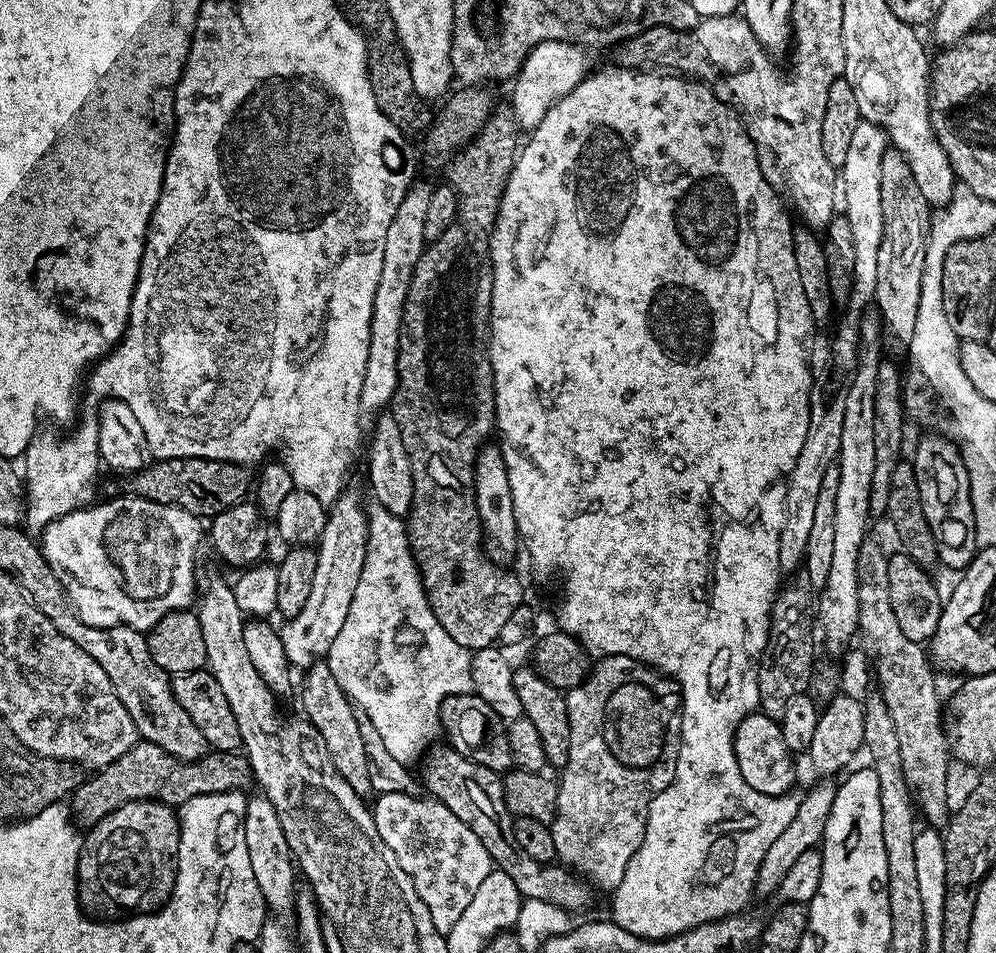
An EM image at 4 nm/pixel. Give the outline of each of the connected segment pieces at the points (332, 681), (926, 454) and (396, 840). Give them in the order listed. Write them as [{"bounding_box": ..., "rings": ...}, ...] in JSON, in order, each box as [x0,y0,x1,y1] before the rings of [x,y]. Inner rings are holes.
[{"bounding_box":[300,662,370,798],"rings":[[[317,662],[303,673],[304,689],[300,692],[300,700],[304,703],[303,715],[322,734],[328,755],[327,763],[333,772],[339,772],[347,780],[361,798],[369,795],[370,789],[364,773],[367,770],[367,760],[361,733],[354,718],[354,705],[348,695],[338,686],[338,678],[330,670],[327,662]],[[358,772],[358,773],[356,773]]]},{"bounding_box":[910,434,978,570],"rings":[[[933,434],[921,436],[916,444],[916,457],[911,457],[910,463],[918,478],[922,514],[926,514],[926,522],[930,522],[930,530],[936,539],[939,563],[944,563],[948,568],[963,570],[978,551],[968,471],[964,459],[960,457],[960,449],[953,440]]]},{"bounding_box":[372,793,494,934],"rings":[[[410,793],[377,795],[372,817],[382,842],[394,850],[398,866],[410,874],[414,890],[418,890],[418,898],[426,902],[426,910],[430,910],[434,926],[447,934],[454,930],[486,874],[494,871],[494,865],[490,854],[486,854],[486,846],[478,842],[478,834],[474,834],[466,822],[454,818],[454,814],[450,814],[448,807],[440,801],[420,799],[419,795]]]}]

